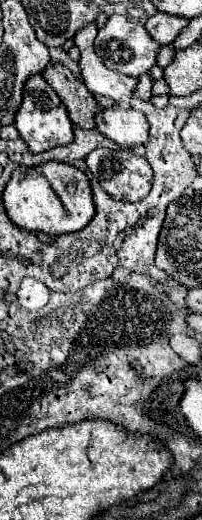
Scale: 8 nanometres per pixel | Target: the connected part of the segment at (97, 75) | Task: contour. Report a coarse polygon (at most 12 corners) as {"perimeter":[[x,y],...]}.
{"perimeter":[[96,21],[74,35],[84,85],[114,101],[130,99],[136,77],[104,67],[94,55]]}

